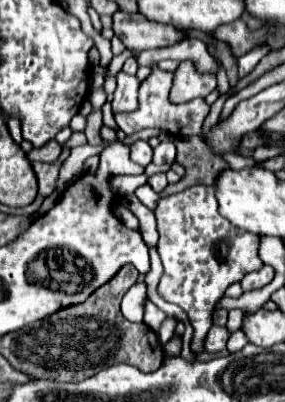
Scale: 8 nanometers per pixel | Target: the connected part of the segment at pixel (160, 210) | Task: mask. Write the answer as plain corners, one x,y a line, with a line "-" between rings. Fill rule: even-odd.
197,184
179,194
161,198
157,200
153,212
159,230
157,250
165,268
157,292
163,300
181,306
187,312
197,334
197,346
191,346
191,350
199,354
203,350
207,330
211,328
213,306
225,294
227,286
263,266
257,254
259,238
235,228
217,212
213,186

